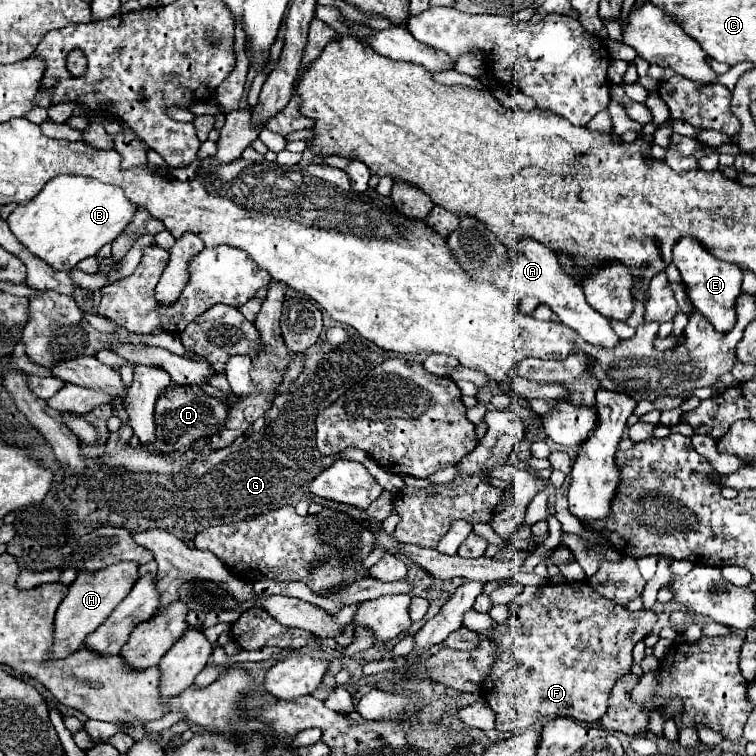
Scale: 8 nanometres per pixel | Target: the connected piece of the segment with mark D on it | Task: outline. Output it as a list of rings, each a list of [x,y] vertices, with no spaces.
[[[170,385],[166,387],[166,393],[156,399],[154,423],[158,441],[146,449],[156,453],[174,453],[180,447],[190,447],[198,439],[216,435],[216,431],[220,431],[228,421],[228,415],[230,407],[218,397],[204,393],[202,385]]]

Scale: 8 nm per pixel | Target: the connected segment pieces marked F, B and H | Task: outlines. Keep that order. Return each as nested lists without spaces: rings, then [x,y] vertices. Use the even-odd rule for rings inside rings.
[[[578,581],[576,585],[570,585],[570,583],[546,583],[546,585],[538,585],[538,587],[524,587],[522,593],[518,593],[512,603],[510,603],[510,611],[512,611],[512,621],[510,621],[510,629],[512,633],[504,633],[502,635],[502,641],[496,641],[498,643],[498,659],[496,663],[492,665],[492,671],[488,675],[488,679],[484,681],[484,687],[480,689],[480,695],[488,701],[488,705],[492,707],[492,711],[496,713],[496,729],[498,731],[522,731],[526,727],[532,727],[532,725],[538,725],[540,723],[540,717],[556,717],[556,715],[568,715],[568,717],[574,717],[578,721],[586,721],[586,723],[598,723],[602,719],[602,715],[608,711],[608,699],[610,699],[610,693],[612,693],[612,687],[616,685],[616,681],[624,675],[630,673],[630,667],[632,667],[632,649],[638,641],[642,641],[654,627],[656,623],[656,613],[654,611],[628,611],[626,607],[610,601],[610,599],[604,599],[600,597],[586,581]]]
[[[54,177],[26,205],[16,207],[8,215],[10,231],[34,255],[44,259],[54,269],[74,269],[82,259],[96,255],[100,247],[112,243],[132,221],[136,207],[126,199],[119,187],[104,184],[92,177]]]
[[[120,561],[114,563],[106,569],[100,571],[82,571],[78,573],[76,581],[70,585],[64,601],[60,603],[58,611],[56,611],[56,621],[54,621],[54,649],[52,655],[70,655],[72,651],[76,651],[80,647],[80,643],[84,643],[86,635],[90,635],[96,627],[100,627],[110,613],[114,611],[114,607],[130,593],[130,589],[134,587],[134,583],[138,581],[138,563],[134,561]]]

